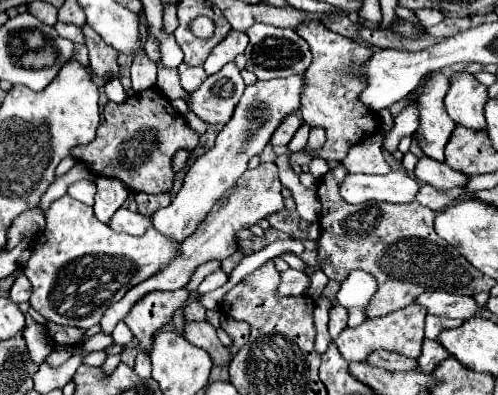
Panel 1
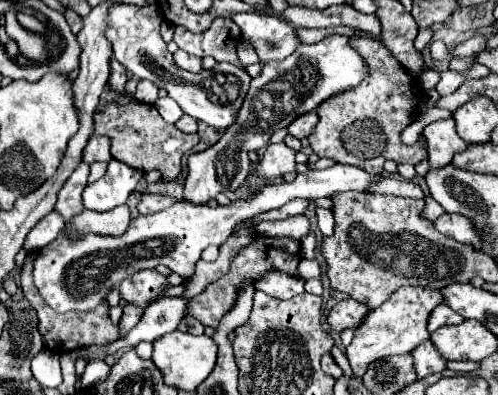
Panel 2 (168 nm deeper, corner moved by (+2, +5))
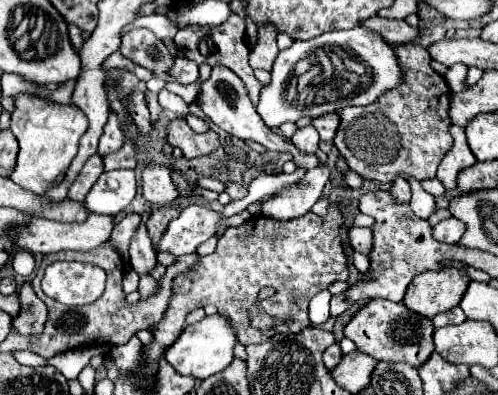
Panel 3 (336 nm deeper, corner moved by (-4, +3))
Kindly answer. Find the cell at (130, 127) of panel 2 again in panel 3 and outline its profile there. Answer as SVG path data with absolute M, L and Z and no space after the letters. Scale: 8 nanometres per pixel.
M174 118L168 122L164 142L170 144L172 148L180 148L184 158L188 158L188 160L210 154L216 148L220 148L220 140L218 140L216 132L208 130L204 134L196 134L188 128L188 124L182 118Z

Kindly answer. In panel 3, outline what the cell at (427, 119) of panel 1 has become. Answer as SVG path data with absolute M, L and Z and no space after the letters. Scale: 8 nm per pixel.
M450 126L450 134L454 138L452 148L448 150L448 154L442 158L440 166L438 166L438 174L436 178L444 184L446 190L456 188L456 176L462 168L472 166L476 162L476 158L472 156L472 150L466 144L466 136L464 136L464 128L460 126Z

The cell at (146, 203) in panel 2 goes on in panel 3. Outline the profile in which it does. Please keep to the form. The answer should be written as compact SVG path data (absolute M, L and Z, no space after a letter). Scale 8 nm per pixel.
M158 206L158 208L154 208L152 214L150 214L150 218L148 218L148 222L146 222L150 238L158 240L160 234L166 230L168 222L172 218L176 218L178 214L180 214L180 208L176 208L176 206Z

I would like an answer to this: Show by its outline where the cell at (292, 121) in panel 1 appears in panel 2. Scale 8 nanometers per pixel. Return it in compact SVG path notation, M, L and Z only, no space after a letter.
M308 112L308 114L300 116L300 118L296 118L296 120L288 126L288 132L290 132L292 136L304 140L304 138L308 138L308 136L312 134L312 130L316 128L316 124L318 124L318 114L316 114L316 112Z

